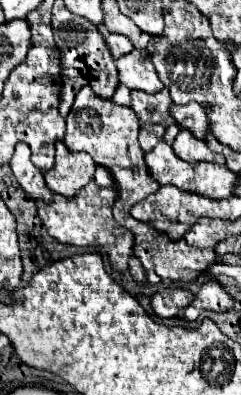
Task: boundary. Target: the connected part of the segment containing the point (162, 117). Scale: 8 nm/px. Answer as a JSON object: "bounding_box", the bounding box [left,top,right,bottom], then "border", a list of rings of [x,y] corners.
{"bounding_box":[130,90,172,126],"border":[[[142,90],[130,92],[130,108],[136,112],[140,124],[162,124],[172,126],[172,116],[168,114],[168,106],[172,104],[172,98],[168,90],[162,90],[158,94],[144,94]]]}

